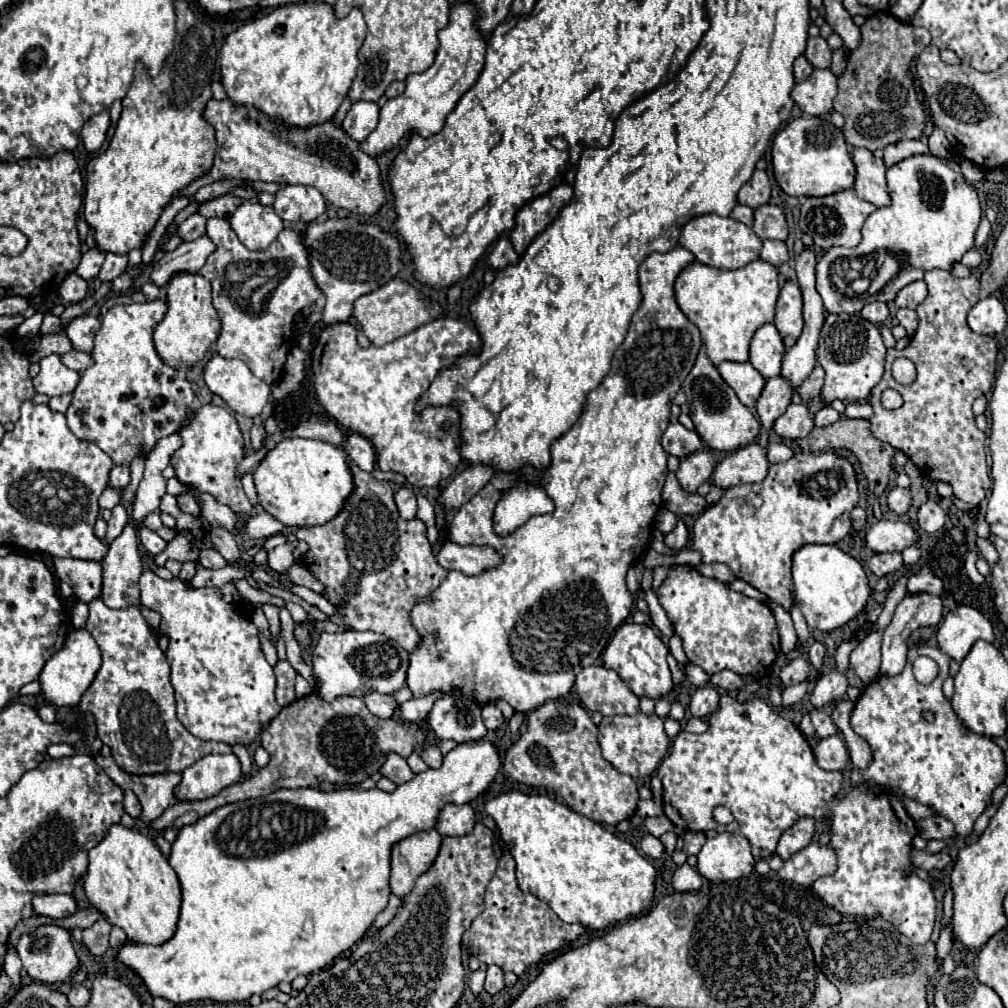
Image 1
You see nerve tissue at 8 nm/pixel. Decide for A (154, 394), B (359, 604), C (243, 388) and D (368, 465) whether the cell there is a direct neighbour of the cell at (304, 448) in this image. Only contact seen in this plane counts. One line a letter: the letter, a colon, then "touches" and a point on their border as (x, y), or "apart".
A: apart
B: touches (342, 505)
C: apart
D: touches (346, 452)

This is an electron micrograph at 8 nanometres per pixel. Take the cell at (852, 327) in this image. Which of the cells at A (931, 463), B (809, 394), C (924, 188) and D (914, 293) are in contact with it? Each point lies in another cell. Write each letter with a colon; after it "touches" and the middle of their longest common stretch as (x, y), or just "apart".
A: touches (882, 375)
B: touches (823, 382)
C: touches (834, 313)
D: apart

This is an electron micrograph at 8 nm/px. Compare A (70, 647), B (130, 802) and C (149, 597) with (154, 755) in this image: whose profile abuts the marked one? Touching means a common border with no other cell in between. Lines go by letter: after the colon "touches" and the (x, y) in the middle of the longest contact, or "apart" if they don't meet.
A: touches (98, 667)
B: apart
C: touches (190, 732)

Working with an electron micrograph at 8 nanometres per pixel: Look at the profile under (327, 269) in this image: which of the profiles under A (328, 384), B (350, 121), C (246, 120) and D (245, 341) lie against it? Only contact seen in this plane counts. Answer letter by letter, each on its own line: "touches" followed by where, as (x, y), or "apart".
A: touches (336, 323)
B: apart
C: touches (360, 217)
D: touches (309, 264)

